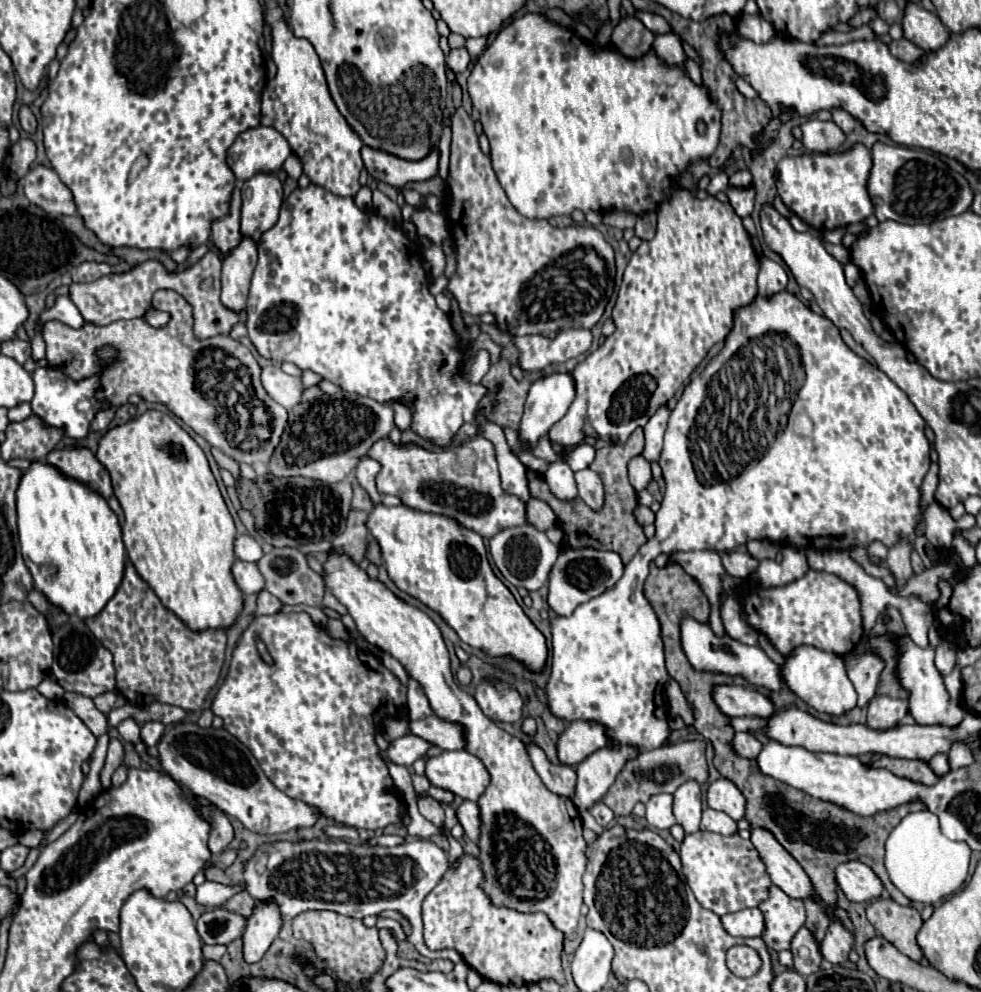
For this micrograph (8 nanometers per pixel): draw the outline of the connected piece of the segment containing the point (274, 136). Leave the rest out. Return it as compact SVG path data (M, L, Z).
M258 126L236 136L226 162L236 180L248 180L258 172L278 172L290 154L290 146L278 130Z

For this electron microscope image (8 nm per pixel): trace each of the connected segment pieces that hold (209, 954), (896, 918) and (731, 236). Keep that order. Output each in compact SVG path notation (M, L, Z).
M204 944L202 946L202 954L206 960L220 960L224 952L226 952L226 946L222 946L222 944L214 944L214 946Z
M878 898L870 902L866 914L884 940L894 944L910 960L920 962L922 950L916 944L916 934L922 926L922 918L916 908L900 906L892 898Z
M684 188L674 190L672 200L658 208L656 236L638 246L624 270L612 310L612 320L616 324L614 334L610 334L606 342L572 372L576 398L566 416L550 428L550 440L564 448L580 444L586 436L606 442L626 442L638 426L644 426L650 416L678 392L708 350L726 338L736 308L750 304L758 294L758 268L750 236L730 204L720 202L714 196L700 200Z

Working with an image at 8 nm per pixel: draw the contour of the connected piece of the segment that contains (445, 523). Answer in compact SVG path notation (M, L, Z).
M378 504L370 512L368 530L382 548L384 566L388 570L388 576L394 580L394 584L406 594L424 602L434 612L438 612L446 620L446 624L454 628L454 632L460 636L462 642L466 642L472 648L480 648L492 658L510 656L514 660L520 660L530 672L544 670L546 658L548 658L546 638L534 626L534 622L524 614L522 606L516 602L512 592L504 586L504 582L490 568L486 546L480 534L462 528L458 522L450 520L448 516L426 514L426 512L406 508L406 506L386 508L382 504Z

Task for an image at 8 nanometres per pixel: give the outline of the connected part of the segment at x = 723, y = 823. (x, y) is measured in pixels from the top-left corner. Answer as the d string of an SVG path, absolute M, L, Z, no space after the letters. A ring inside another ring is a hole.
M706 808L702 812L702 822L700 822L700 830L710 830L710 832L718 832L722 836L730 836L736 834L736 822L726 814L726 812L718 812L712 808Z

